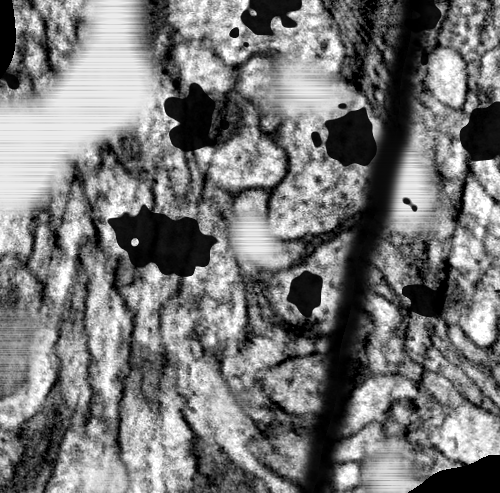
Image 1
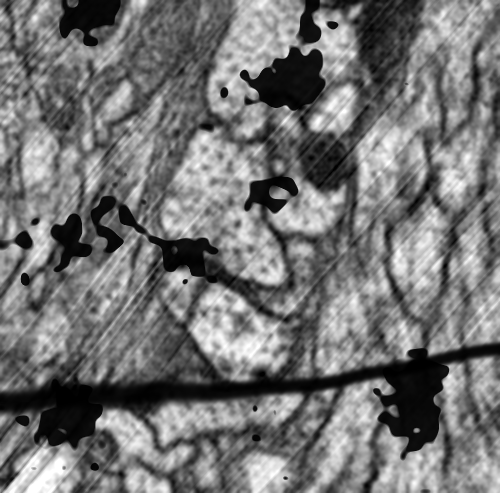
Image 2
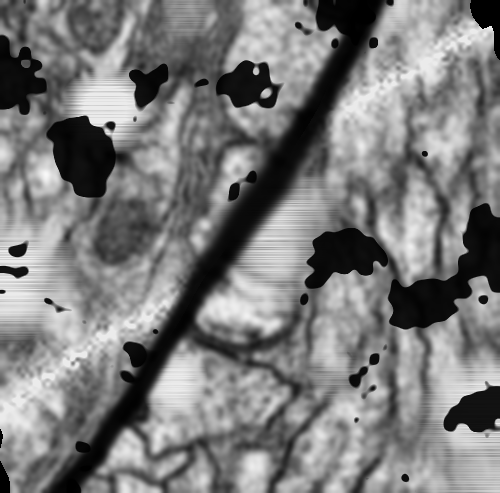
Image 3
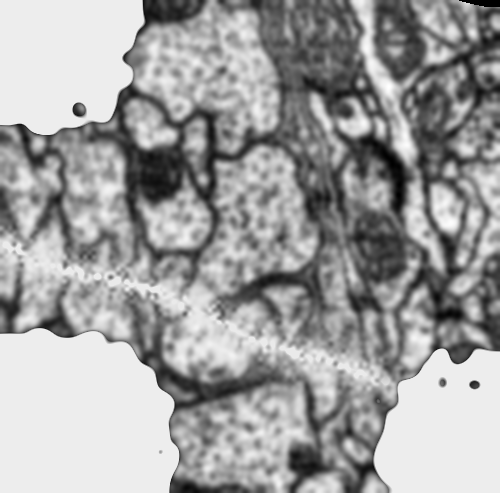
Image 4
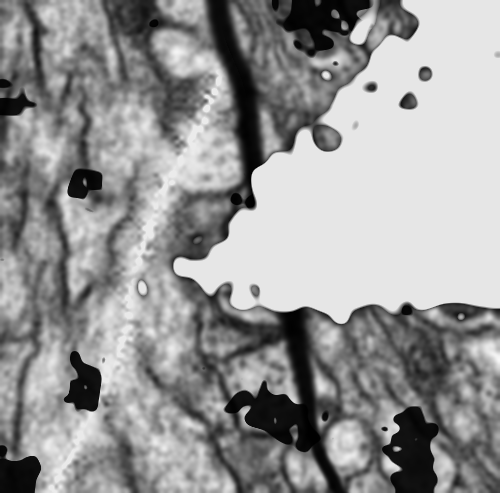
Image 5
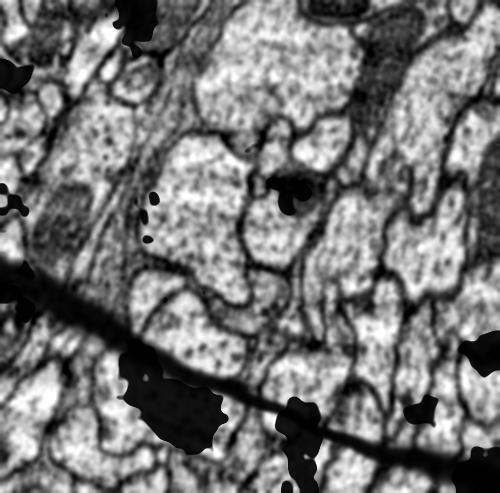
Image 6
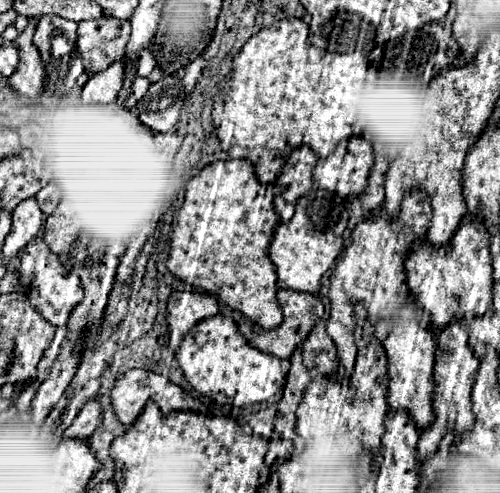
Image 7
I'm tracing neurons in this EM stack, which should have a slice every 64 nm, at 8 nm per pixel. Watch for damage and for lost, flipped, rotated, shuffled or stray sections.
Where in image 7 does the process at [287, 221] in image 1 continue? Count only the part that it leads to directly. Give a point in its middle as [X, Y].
[220, 242]

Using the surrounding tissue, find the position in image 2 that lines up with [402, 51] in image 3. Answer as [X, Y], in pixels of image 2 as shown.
[441, 70]

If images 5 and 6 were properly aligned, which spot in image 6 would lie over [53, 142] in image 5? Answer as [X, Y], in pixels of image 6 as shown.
[414, 237]

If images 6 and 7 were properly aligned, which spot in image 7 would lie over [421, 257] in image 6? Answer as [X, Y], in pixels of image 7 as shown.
[447, 268]

